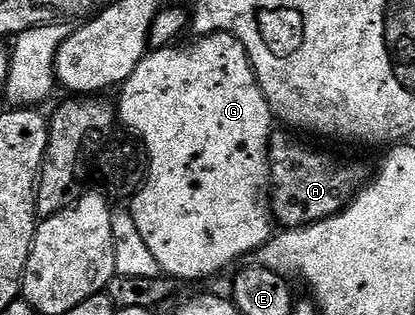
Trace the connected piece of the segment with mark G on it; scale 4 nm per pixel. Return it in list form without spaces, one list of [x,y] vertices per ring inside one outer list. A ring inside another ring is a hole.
[[[208,33],[206,35],[200,36],[198,38],[199,42],[196,45],[191,45],[188,49],[179,49],[180,47],[168,47],[166,49],[157,49],[151,52],[148,52],[147,56],[141,59],[141,63],[137,63],[137,67],[133,71],[133,75],[129,75],[129,79],[123,82],[121,88],[118,90],[119,93],[119,101],[117,100],[117,112],[119,115],[119,120],[122,122],[124,126],[127,125],[132,129],[133,132],[136,133],[134,136],[138,138],[141,142],[143,140],[142,148],[145,150],[145,176],[143,178],[143,183],[139,187],[138,193],[135,194],[134,197],[130,198],[129,201],[129,212],[133,217],[133,222],[137,223],[137,231],[141,233],[141,238],[145,241],[147,247],[149,247],[150,254],[153,255],[153,258],[156,259],[157,263],[160,265],[162,272],[166,274],[166,276],[173,277],[179,282],[182,283],[196,283],[201,280],[204,280],[206,277],[213,276],[215,273],[221,272],[223,269],[230,269],[236,263],[234,261],[242,262],[244,259],[242,257],[247,257],[254,254],[258,251],[259,248],[266,243],[267,240],[273,235],[273,228],[271,229],[271,225],[273,226],[273,214],[269,208],[268,198],[265,196],[265,190],[269,185],[269,170],[267,167],[267,149],[271,146],[271,139],[273,136],[273,130],[271,130],[271,125],[273,126],[273,118],[271,115],[271,108],[269,107],[269,103],[265,99],[265,95],[261,91],[261,87],[259,86],[259,81],[255,78],[255,69],[251,66],[251,60],[249,59],[249,55],[245,51],[245,47],[239,42],[238,39],[234,37],[232,33]]]

